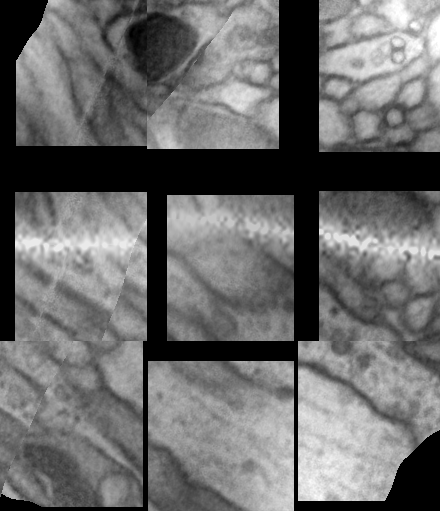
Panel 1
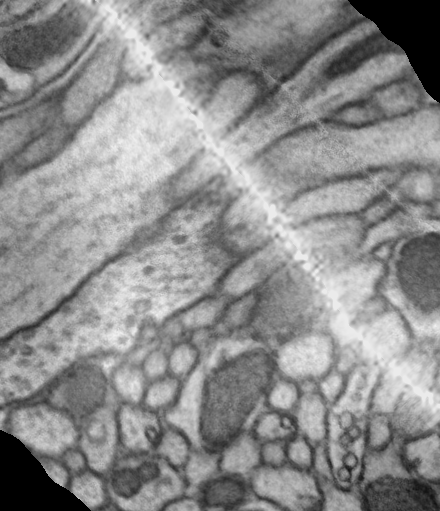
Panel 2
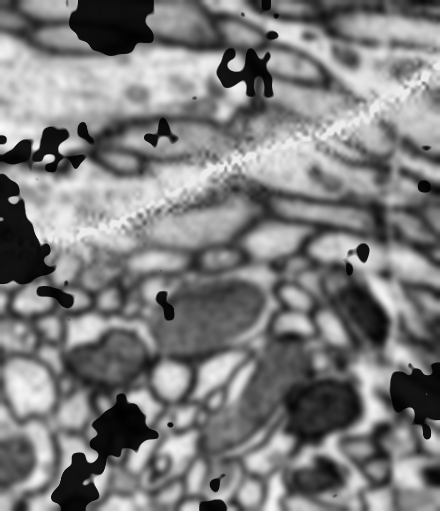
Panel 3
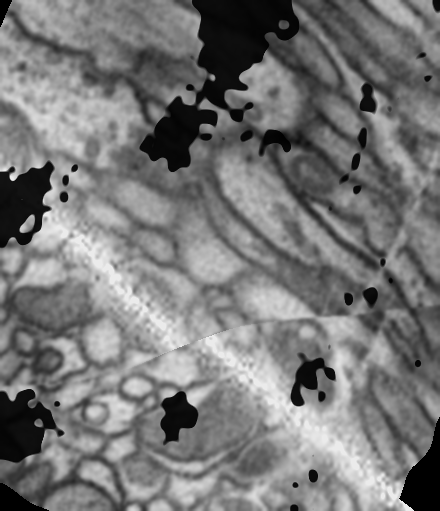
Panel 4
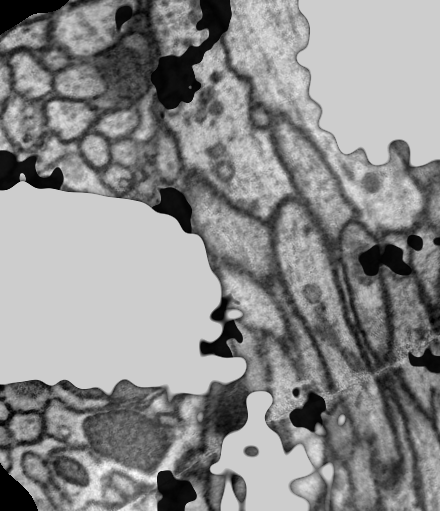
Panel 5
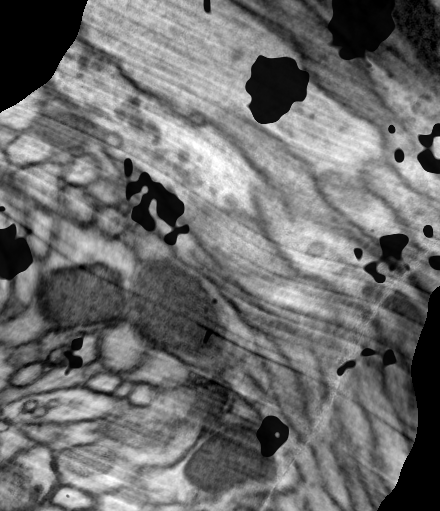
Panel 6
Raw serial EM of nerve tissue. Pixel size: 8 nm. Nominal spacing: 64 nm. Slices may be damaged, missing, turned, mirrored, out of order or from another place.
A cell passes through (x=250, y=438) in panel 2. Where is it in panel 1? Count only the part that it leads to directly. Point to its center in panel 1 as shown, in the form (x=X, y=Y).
(x=431, y=147)

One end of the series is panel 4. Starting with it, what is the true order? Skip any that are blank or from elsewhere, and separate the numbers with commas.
4, 3, 5, 6, 1, 2

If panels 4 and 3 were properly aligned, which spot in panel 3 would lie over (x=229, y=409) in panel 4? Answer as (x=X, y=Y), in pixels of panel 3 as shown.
(x=274, y=369)

